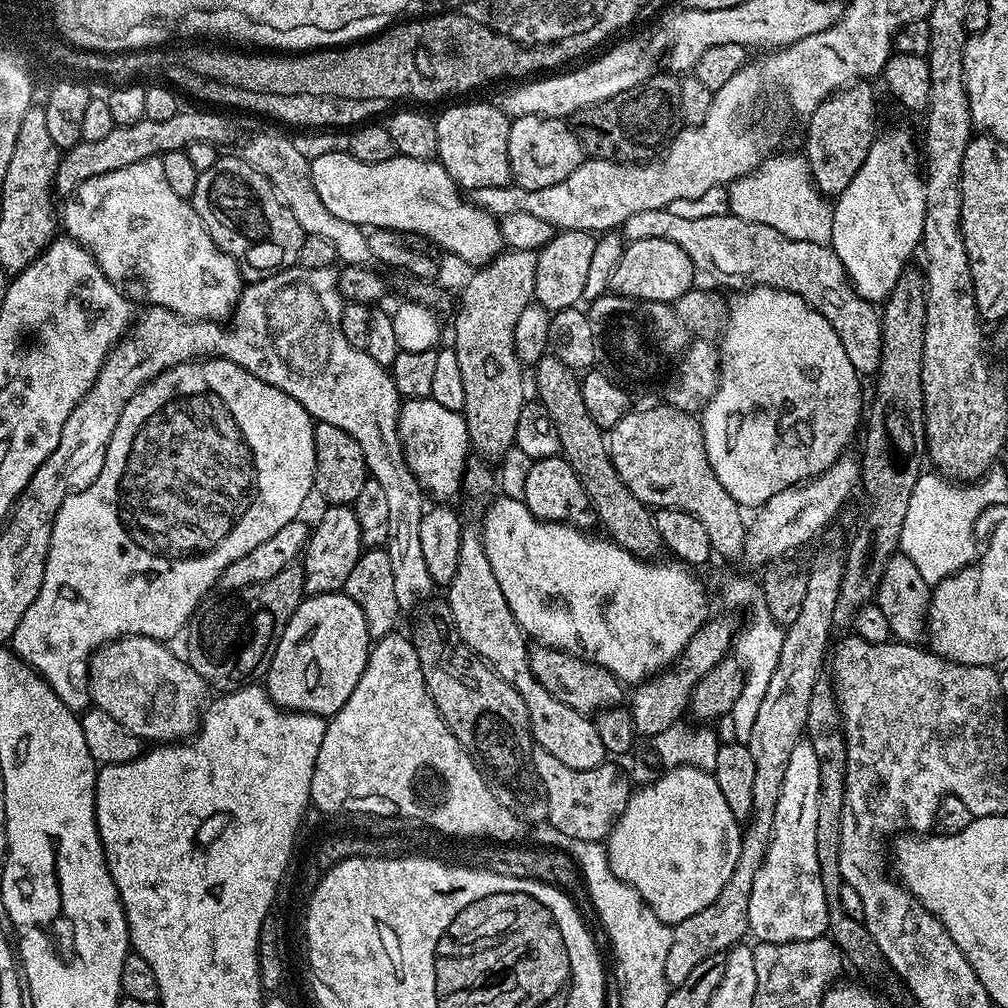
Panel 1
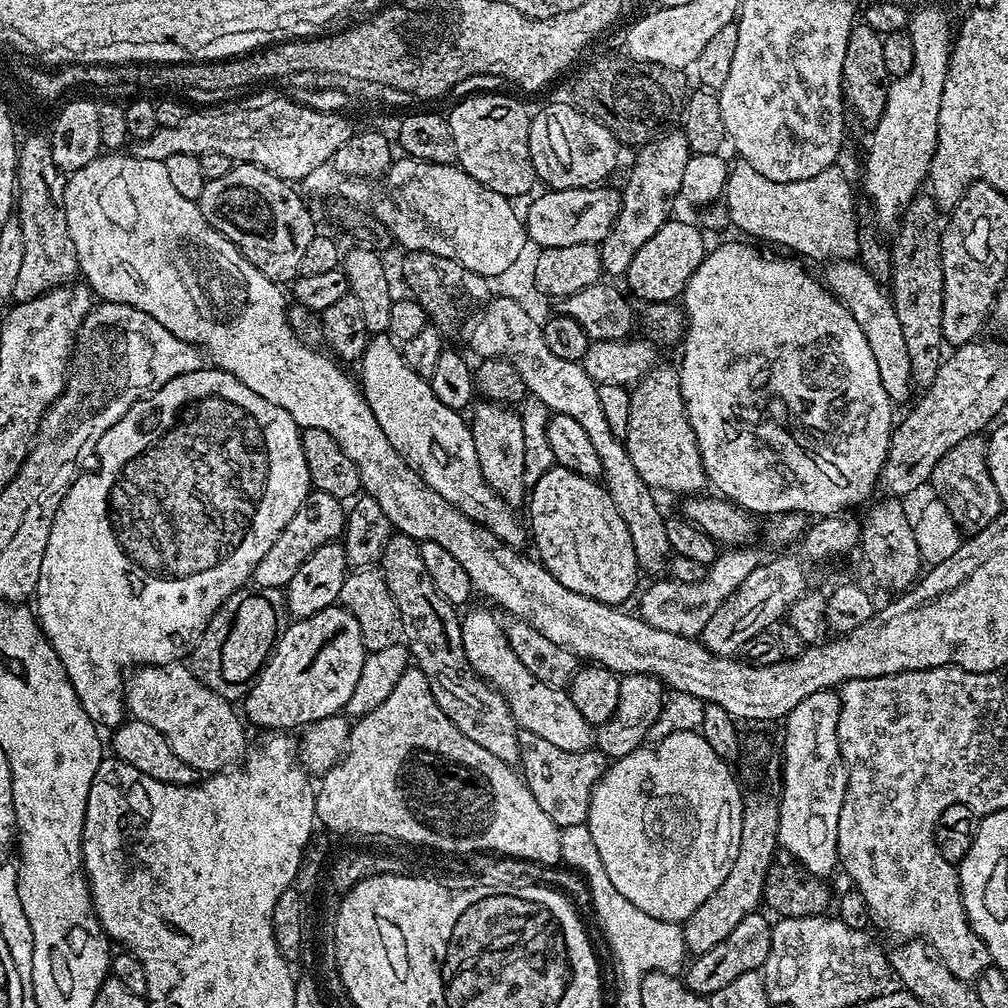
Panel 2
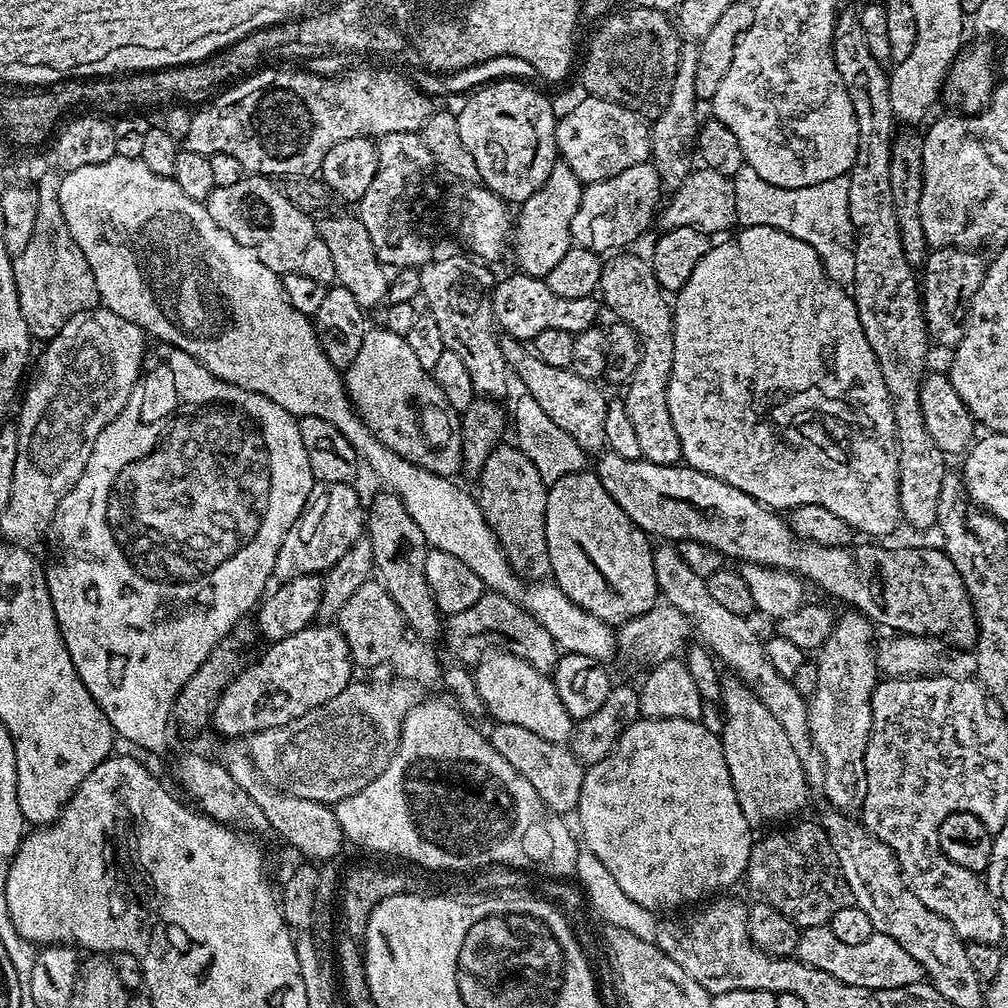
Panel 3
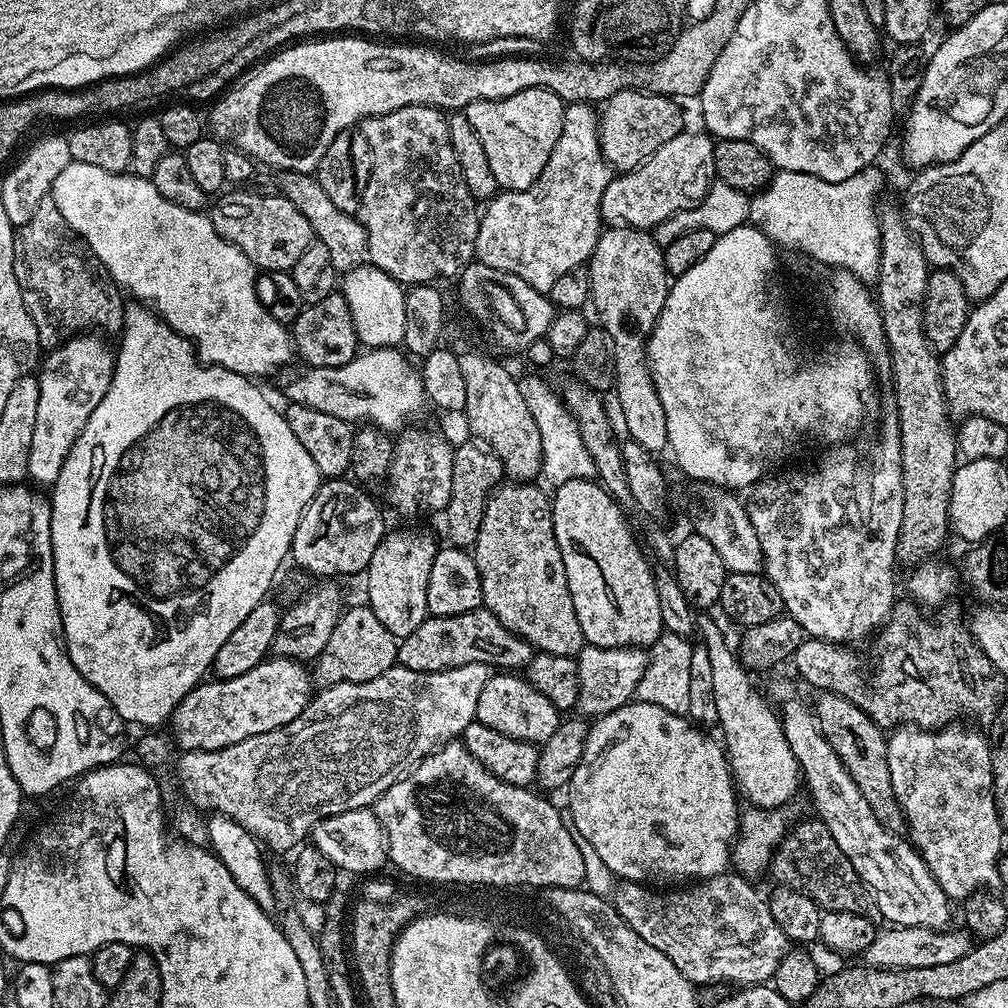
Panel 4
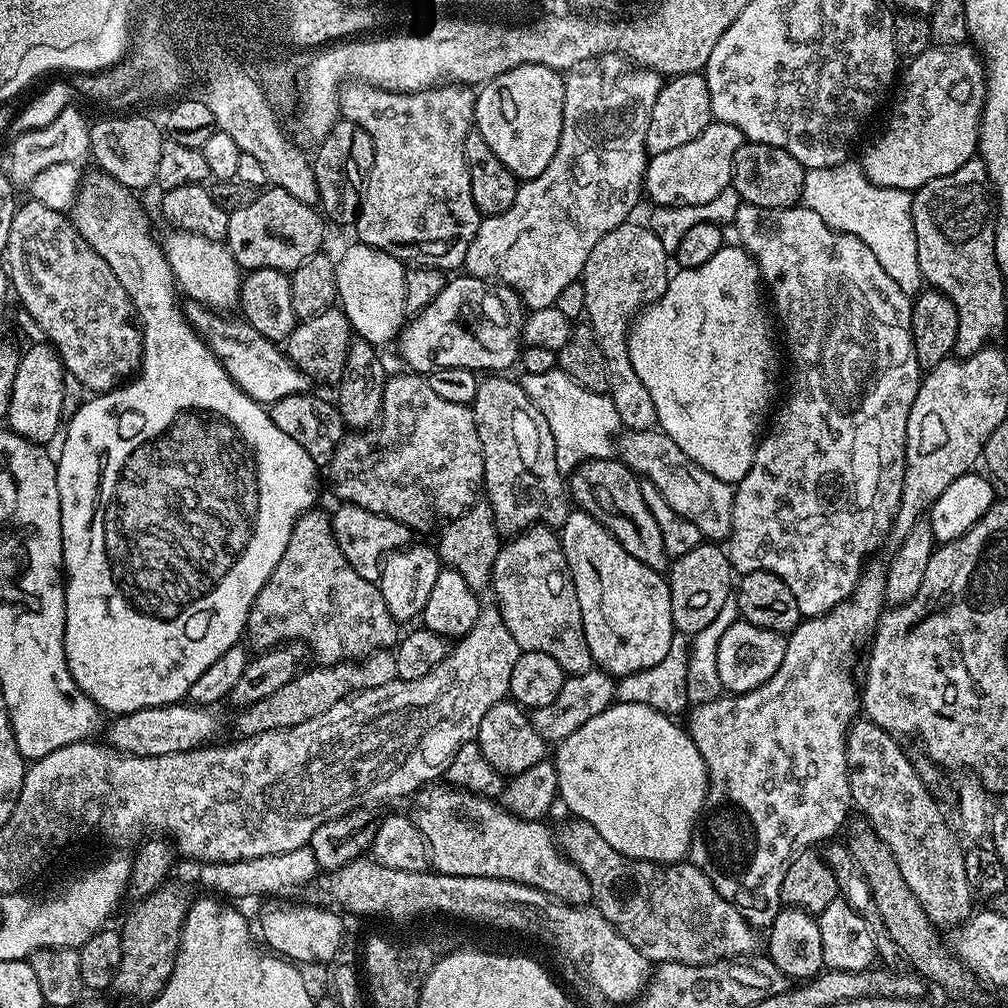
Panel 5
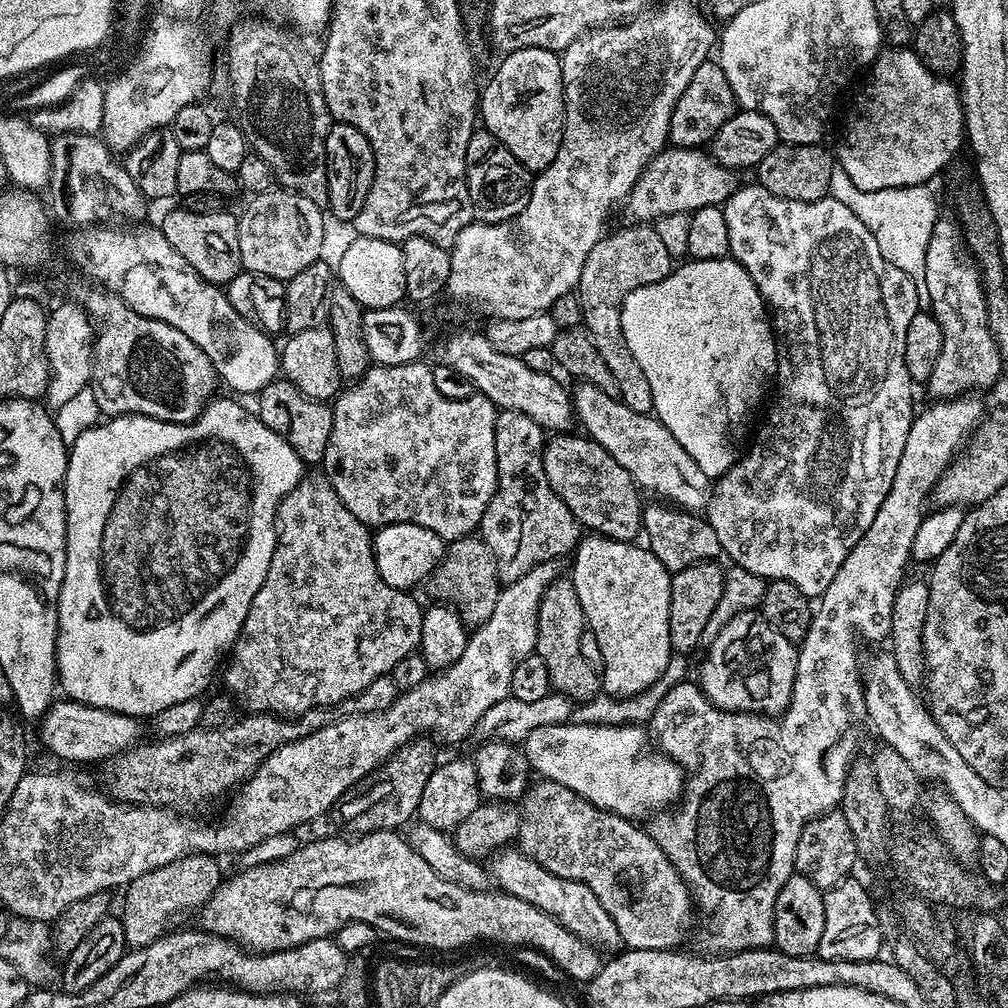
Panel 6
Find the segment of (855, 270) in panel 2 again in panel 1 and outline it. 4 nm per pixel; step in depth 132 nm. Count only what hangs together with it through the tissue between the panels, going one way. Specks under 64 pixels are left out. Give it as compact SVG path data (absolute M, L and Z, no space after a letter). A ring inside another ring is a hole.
M667 208L642 210L642 214L626 218L622 236L628 242L642 238L666 238L682 246L701 273L713 272L731 290L759 286L781 288L798 294L811 308L818 310L818 314L822 314L830 326L834 326L834 334L838 334L838 342L842 342L842 350L846 350L850 366L854 366L861 377L872 378L880 371L881 313L873 301L863 300L853 290L842 262L832 253L828 244L786 238L786 234L778 234L774 226L746 222L746 218L731 214L710 218L678 218L678 214L670 214Z

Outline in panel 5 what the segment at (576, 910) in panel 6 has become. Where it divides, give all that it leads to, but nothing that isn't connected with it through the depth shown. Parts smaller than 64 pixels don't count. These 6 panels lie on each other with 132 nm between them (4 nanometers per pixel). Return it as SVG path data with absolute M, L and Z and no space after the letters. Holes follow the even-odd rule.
M436 782L425 786L415 793L416 812L414 822L428 843L430 864L442 876L481 876L482 878L502 878L525 884L531 888L542 890L547 896L553 896L564 904L588 906L593 903L592 887L560 851L553 829L547 828L547 823L539 820L523 820L522 817L508 812L495 799L487 796L476 796L473 792L466 792L463 788L453 788L444 782Z

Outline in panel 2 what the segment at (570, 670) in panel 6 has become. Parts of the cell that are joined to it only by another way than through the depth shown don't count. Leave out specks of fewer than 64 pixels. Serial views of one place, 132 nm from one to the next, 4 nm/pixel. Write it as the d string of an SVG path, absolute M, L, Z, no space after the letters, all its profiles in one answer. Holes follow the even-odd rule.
M495 402L478 404L475 405L476 413L470 416L470 427L474 438L474 450L478 454L478 466L482 470L482 478L486 478L488 485L508 504L523 505L530 485L524 477L526 442L522 438L519 411Z

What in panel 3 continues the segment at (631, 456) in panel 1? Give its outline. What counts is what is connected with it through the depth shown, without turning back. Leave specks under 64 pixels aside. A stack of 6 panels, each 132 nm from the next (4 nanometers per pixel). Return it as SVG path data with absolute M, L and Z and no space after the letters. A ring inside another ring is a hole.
M628 254L613 255L613 260L605 263L598 289L599 295L604 295L605 306L616 315L613 317L619 323L629 324L640 336L640 361L622 399L634 425L634 435L642 446L643 459L655 464L679 464L682 457L678 430L674 430L674 418L670 418L670 406L666 402L670 370L674 366L673 305L658 278L654 278L651 263L645 257L643 260L640 256L624 255Z

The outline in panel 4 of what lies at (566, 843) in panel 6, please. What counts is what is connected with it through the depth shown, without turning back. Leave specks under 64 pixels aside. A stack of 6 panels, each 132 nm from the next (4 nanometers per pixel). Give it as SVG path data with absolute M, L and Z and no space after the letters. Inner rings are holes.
M739 874L711 876L709 880L680 886L677 892L647 892L640 882L624 882L615 889L614 903L620 916L654 950L662 950L678 970L693 985L724 984L729 980L734 986L760 986L771 981L778 962L790 950L788 935L774 922L767 899L755 888L751 879Z

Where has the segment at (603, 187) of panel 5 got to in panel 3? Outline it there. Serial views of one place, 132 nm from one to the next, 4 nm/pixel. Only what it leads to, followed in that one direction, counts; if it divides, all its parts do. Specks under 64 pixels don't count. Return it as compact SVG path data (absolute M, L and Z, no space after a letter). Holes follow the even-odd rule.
M558 162L550 170L550 178L546 178L543 186L519 205L517 212L520 213L514 216L514 248L516 244L516 260L523 275L548 277L550 270L562 262L566 250L573 247L572 219L583 193L582 181L572 173L567 163Z

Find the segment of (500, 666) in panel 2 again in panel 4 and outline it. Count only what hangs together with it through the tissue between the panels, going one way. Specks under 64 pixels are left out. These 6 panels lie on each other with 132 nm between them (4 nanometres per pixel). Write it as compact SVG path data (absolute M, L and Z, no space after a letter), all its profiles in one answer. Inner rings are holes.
M508 670L501 671L499 674L501 676L489 675L486 686L482 686L482 695L478 698L476 720L490 726L490 730L499 730L502 734L510 734L510 738L518 738L522 742L530 742L537 746L547 742L550 734L554 734L554 730L558 730L562 713L556 709L554 702L550 702L550 698L538 694L538 690L534 690L534 686L530 686L530 682L523 675L513 674Z

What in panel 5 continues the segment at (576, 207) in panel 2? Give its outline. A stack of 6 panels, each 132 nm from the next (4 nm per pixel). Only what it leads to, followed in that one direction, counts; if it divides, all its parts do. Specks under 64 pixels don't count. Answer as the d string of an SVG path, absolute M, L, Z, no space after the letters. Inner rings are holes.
M713 122L698 134L686 146L674 146L674 150L666 150L662 154L651 157L648 161L648 169L644 171L643 191L652 199L653 205L681 205L702 204L710 202L712 198L718 197L722 190L726 190L732 184L732 168L735 166L735 154L738 148L746 143L744 136L730 124Z

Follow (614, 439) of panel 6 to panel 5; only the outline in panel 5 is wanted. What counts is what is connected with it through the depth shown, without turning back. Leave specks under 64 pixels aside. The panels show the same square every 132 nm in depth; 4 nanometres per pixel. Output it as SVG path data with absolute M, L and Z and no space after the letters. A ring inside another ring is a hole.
M659 430L625 431L618 440L618 456L637 476L654 482L668 505L698 526L705 541L727 541L732 533L733 485L714 478L714 474L702 470L702 466L693 464L682 450L678 450L676 443Z

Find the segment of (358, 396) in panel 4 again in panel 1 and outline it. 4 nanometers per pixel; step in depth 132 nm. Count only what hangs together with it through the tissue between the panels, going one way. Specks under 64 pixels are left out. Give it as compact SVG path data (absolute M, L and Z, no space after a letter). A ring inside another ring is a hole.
M431 398L427 400L404 400L400 406L400 445L404 448L404 461L416 475L416 481L429 497L444 502L452 492L452 452L469 451L468 427L461 413L438 406ZM503 494L497 495L495 499L491 501L492 505L484 512L484 524L479 525L480 537L484 540L484 549L486 550L486 558L490 558L490 566L494 570L494 578L498 578L498 582L502 586L502 594L506 594L506 602L510 606L510 610L514 614L514 618L518 622L518 626L523 630L525 637L529 641L537 644L544 644L548 648L553 648L559 652L565 652L571 656L581 656L583 660L587 660L591 663L598 664L600 667L605 668L608 672L613 672L616 675L617 680L623 682L628 686L635 686L653 676L658 672L663 672L665 668L669 667L676 659L684 653L684 648L690 642L690 638L694 638L694 634L697 630L705 624L705 621L709 619L710 613L708 613L708 600L704 597L704 588L696 581L695 571L689 570L685 565L679 562L671 562L672 564L656 564L660 562L649 562L647 559L630 554L625 548L619 548L618 545L612 543L611 539L605 538L603 535L600 536L587 536L587 531L581 530L571 524L558 524L555 520L539 520L537 516L532 516L530 510L524 504L523 500L515 500L509 496Z

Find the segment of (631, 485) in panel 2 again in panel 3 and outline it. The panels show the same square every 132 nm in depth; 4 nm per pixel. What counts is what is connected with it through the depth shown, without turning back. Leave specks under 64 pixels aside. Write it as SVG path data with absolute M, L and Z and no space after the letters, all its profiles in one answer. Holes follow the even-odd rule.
M660 542L652 549L652 557L654 558L654 578L656 579L656 587L659 595L662 597L663 603L674 606L678 610L682 610L682 614L686 614L689 618L691 627L702 641L705 648L712 653L713 657L721 665L729 664L733 668L733 673L739 674L745 681L756 680L754 685L754 693L758 699L763 702L770 713L778 718L779 725L786 730L786 735L790 738L790 744L794 746L800 760L807 761L808 755L813 755L812 735L810 734L810 726L808 725L808 705L805 697L798 694L798 690L793 686L789 677L778 674L778 670L774 670L774 666L770 662L770 658L764 650L764 640L754 629L748 625L749 621L745 617L738 614L730 614L730 610L725 610L716 599L711 596L708 589L708 581L703 576L694 574L694 570L690 570L690 566L686 566L686 562L682 562L682 554L679 547L672 542Z

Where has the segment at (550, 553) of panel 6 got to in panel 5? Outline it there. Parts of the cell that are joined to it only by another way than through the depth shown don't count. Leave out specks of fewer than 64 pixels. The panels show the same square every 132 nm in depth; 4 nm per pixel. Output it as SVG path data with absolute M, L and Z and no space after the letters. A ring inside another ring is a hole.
M504 374L485 375L483 379L480 380L478 394L473 398L470 405L472 413L474 414L474 422L478 426L478 442L482 442L482 462L484 463L482 488L485 493L488 491L488 496L486 496L487 503L492 505L492 517L495 518L496 527L501 533L515 534L524 531L525 528L533 526L547 526L553 530L559 530L564 527L564 523L570 511L570 496L566 491L565 477L558 470L554 434L550 434L550 425L546 422L546 417L542 414L542 410L538 410L538 406L534 406L534 402L530 402L523 383L516 381L515 384L514 381L507 380L506 377L507 375Z

